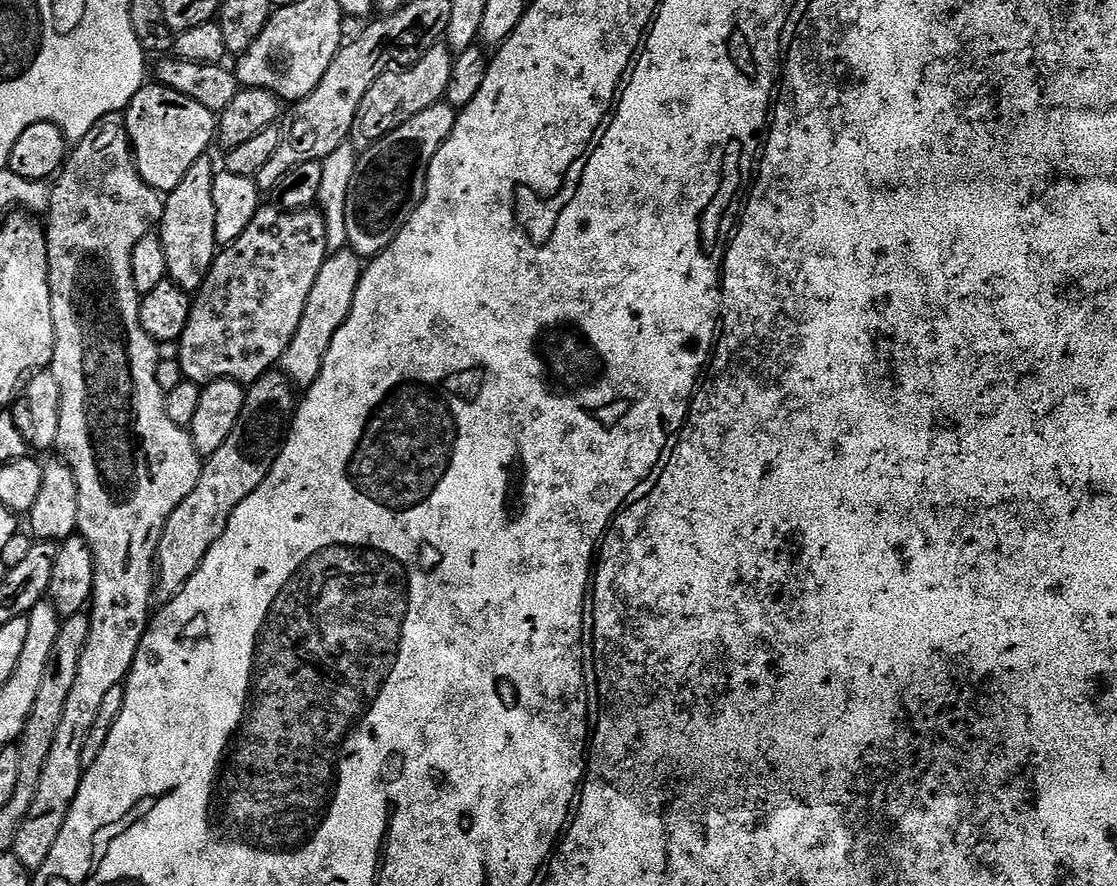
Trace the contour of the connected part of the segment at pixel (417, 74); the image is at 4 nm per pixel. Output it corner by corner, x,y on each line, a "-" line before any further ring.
447,43
436,44
421,60
407,65
395,76
392,70
384,71
366,90
366,98
362,98
362,106
358,106
358,114
354,118
354,126
350,142
357,150
369,148
374,142
378,142
384,136
389,136
402,122
410,122
414,114
422,114
426,106
434,106
444,100
446,90
450,86
450,74
452,73
452,61
454,53

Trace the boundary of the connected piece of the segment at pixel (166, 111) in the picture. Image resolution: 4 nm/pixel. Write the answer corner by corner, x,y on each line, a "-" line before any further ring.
155,82
134,94
124,112
124,121
142,182
161,194
175,190
178,182
186,178
186,170
206,155
218,136
217,113
206,110
206,106
194,102
194,98
186,98
186,94
178,94
178,90
164,88

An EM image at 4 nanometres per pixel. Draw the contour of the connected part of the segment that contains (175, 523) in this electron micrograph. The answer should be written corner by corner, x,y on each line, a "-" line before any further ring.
279,370
260,376
245,391
242,414
234,430
230,430
230,438
226,438
226,442
222,442
222,446
203,461
198,486
178,502
178,510
170,514
162,530
154,569
154,596
157,601
167,602
178,595
198,566
202,566
202,558
206,558
210,546
222,538
222,530
226,530
230,514
234,514
234,510
238,510
238,506
242,506
258,486
262,486
266,474
270,474
278,454
284,449
284,439
288,437
288,429
298,407
295,394
288,377

